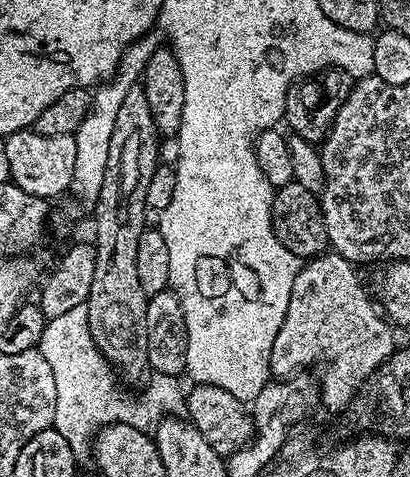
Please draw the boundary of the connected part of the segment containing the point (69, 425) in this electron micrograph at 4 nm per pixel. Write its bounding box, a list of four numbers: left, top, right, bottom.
[40,305,184,459]

